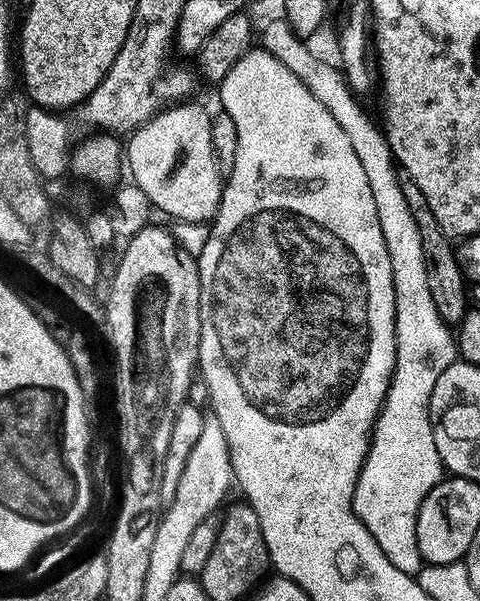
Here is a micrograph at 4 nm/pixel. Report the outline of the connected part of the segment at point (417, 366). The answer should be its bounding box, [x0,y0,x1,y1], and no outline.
[263,20,458,575]

